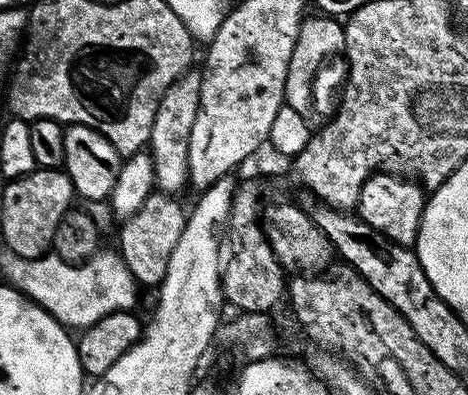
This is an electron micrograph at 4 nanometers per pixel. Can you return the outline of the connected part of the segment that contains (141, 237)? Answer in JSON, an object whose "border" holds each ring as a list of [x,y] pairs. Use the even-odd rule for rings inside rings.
{"border":[[[154,191],[147,197],[140,209],[132,216],[123,220],[122,229],[118,235],[118,251],[128,267],[129,272],[141,285],[159,286],[166,276],[168,261],[171,259],[172,249],[180,239],[186,224],[186,211],[183,210],[178,199],[165,192]],[[128,243],[128,251],[126,251]],[[130,257],[134,257],[136,267],[130,264]]]}

